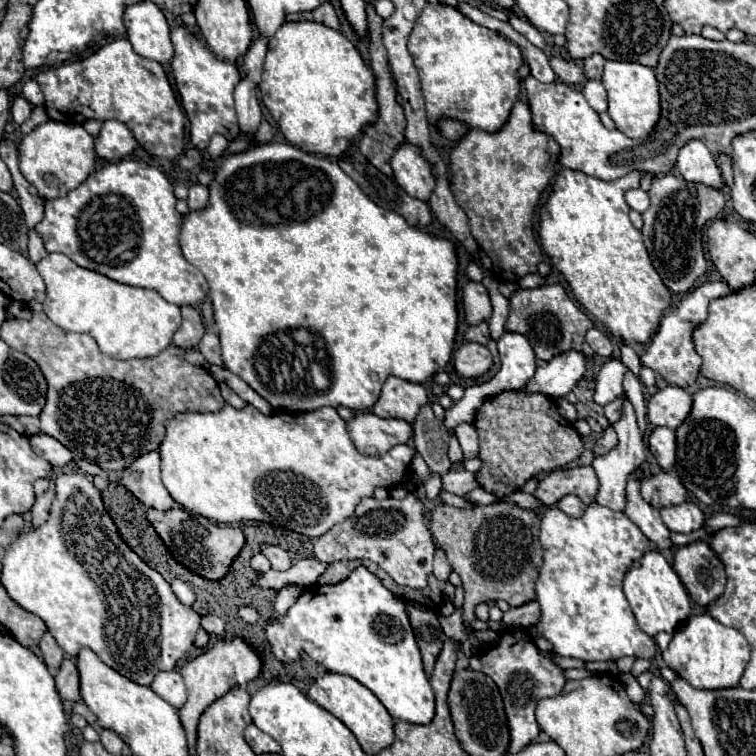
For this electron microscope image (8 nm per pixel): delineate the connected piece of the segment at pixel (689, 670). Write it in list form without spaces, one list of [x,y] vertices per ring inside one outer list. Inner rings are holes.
[[[708,614],[692,616],[682,630],[678,630],[670,642],[670,646],[662,652],[664,662],[694,688],[718,690],[738,686],[746,664],[750,662],[750,646],[748,640],[736,628],[724,626],[716,622]]]

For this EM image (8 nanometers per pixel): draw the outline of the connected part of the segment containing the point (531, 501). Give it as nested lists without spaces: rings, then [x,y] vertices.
[[[514,492],[514,494],[510,494],[506,500],[516,502],[518,506],[528,508],[528,510],[540,510],[540,508],[544,508],[544,506],[542,506],[542,502],[540,502],[536,496],[526,494],[526,492]]]

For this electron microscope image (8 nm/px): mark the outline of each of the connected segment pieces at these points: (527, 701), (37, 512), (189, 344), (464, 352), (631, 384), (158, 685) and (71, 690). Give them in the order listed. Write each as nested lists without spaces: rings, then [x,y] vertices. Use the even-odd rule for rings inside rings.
[[[524,632],[508,634],[502,638],[500,648],[494,648],[482,656],[472,656],[470,668],[488,674],[496,682],[496,686],[502,694],[502,700],[504,700],[504,710],[506,710],[508,728],[510,728],[510,744],[508,744],[506,754],[518,754],[530,742],[534,742],[538,732],[540,732],[538,722],[534,718],[536,702],[542,698],[548,698],[548,696],[556,696],[564,688],[566,678],[564,678],[562,670],[554,662],[550,662],[548,658],[540,656],[536,644]],[[506,640],[514,640],[514,644],[504,646]]]
[[[50,488],[50,490],[46,490],[46,492],[36,500],[34,508],[30,510],[30,514],[32,514],[32,524],[34,524],[34,526],[38,526],[38,524],[44,524],[44,522],[46,522],[52,500],[54,500],[54,490],[52,490],[52,488]]]
[[[180,306],[180,310],[182,310],[182,326],[174,334],[174,346],[184,350],[196,348],[206,332],[202,326],[202,318],[192,306]]]
[[[464,340],[454,352],[454,368],[462,378],[478,378],[492,368],[492,354],[484,344]]]
[[[626,372],[624,376],[624,394],[630,398],[630,402],[634,404],[636,410],[636,418],[638,418],[638,428],[642,434],[642,440],[646,444],[648,440],[648,420],[646,420],[646,404],[644,404],[644,396],[642,396],[642,382],[632,374]]]
[[[176,670],[158,672],[150,688],[174,708],[180,708],[186,702],[186,686],[184,686],[182,676]]]
[[[66,658],[56,674],[56,690],[62,700],[80,702],[80,688],[78,688],[78,670],[72,658]]]

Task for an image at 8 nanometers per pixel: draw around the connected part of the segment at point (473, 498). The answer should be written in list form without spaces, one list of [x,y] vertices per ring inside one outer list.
[[[474,488],[472,492],[464,494],[464,498],[466,498],[468,502],[474,502],[474,504],[490,504],[490,502],[496,502],[496,500],[498,500],[496,496],[484,492],[482,488]]]

